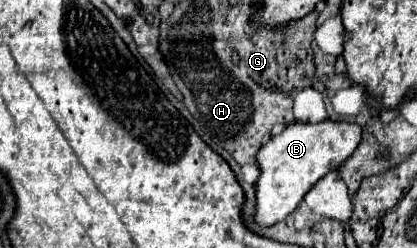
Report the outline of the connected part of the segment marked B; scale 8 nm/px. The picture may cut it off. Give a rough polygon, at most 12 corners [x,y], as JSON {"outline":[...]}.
{"outline":[[290,123],[256,155],[260,227],[286,219],[362,129]]}

